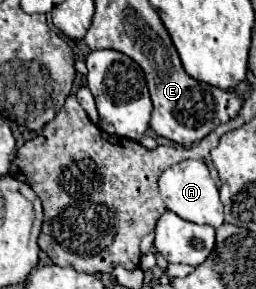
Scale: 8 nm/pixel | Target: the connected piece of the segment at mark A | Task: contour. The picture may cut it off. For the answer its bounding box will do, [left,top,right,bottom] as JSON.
[158,160,224,228]

